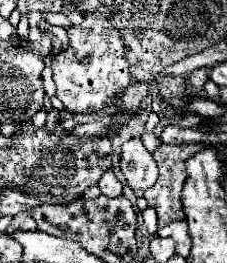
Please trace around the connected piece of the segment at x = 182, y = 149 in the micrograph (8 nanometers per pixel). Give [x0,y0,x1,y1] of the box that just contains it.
[145,144,199,226]

